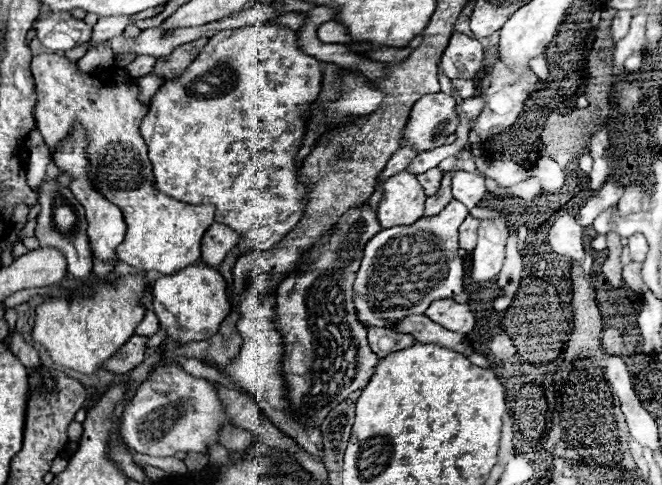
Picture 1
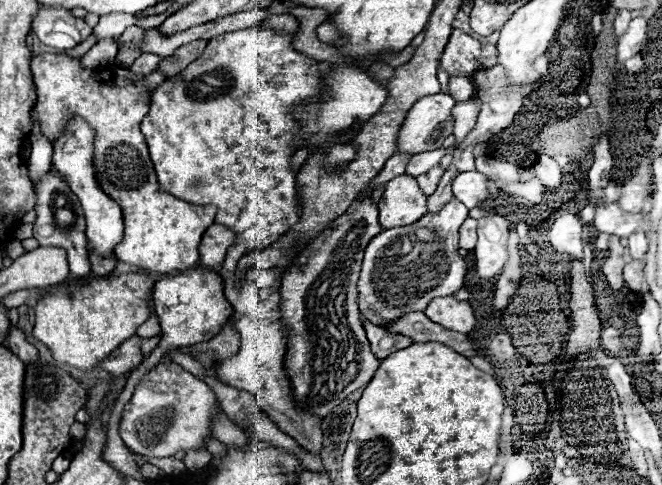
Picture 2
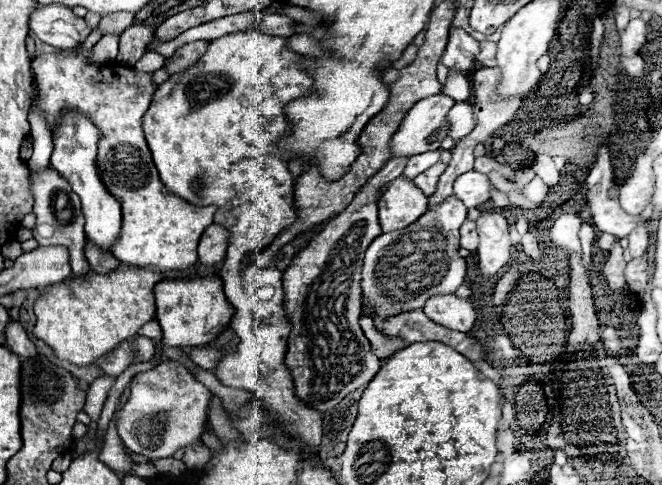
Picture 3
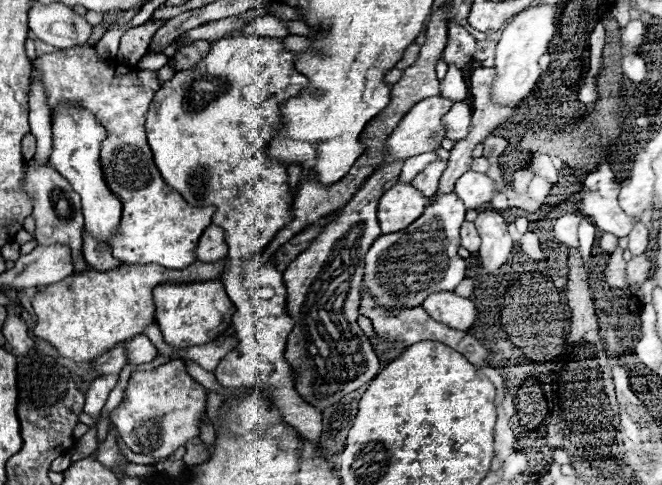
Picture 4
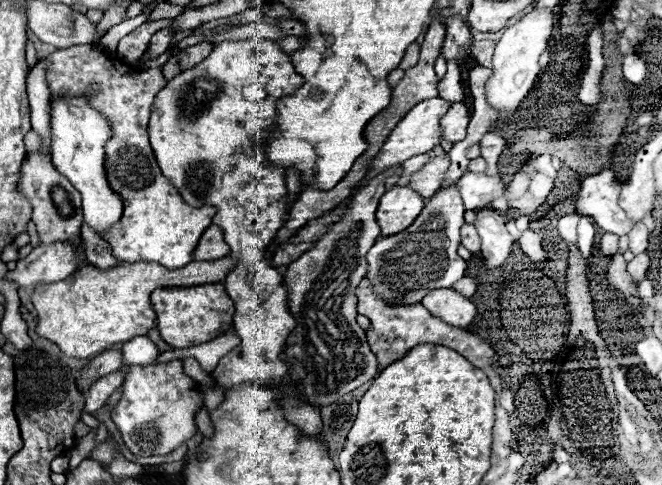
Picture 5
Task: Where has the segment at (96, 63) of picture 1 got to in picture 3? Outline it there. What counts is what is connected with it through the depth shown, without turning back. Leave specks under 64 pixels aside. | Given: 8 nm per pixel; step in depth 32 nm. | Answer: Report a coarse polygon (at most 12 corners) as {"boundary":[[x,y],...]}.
{"boundary":[[106,34],[92,48],[92,62],[114,62],[120,34]]}

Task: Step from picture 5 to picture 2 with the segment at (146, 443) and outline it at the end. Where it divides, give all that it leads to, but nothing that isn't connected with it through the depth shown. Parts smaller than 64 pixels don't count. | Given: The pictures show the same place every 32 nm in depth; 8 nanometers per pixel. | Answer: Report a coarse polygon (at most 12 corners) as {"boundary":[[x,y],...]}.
{"boundary":[[176,362],[136,384],[120,418],[134,452],[168,458],[212,434],[214,392]]}

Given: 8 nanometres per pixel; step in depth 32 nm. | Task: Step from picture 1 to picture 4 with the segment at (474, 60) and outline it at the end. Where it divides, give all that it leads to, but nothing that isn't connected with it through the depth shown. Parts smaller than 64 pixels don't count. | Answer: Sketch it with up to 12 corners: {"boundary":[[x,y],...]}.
{"boundary":[[448,20],[448,40],[442,58],[466,68],[476,40],[456,20]]}

